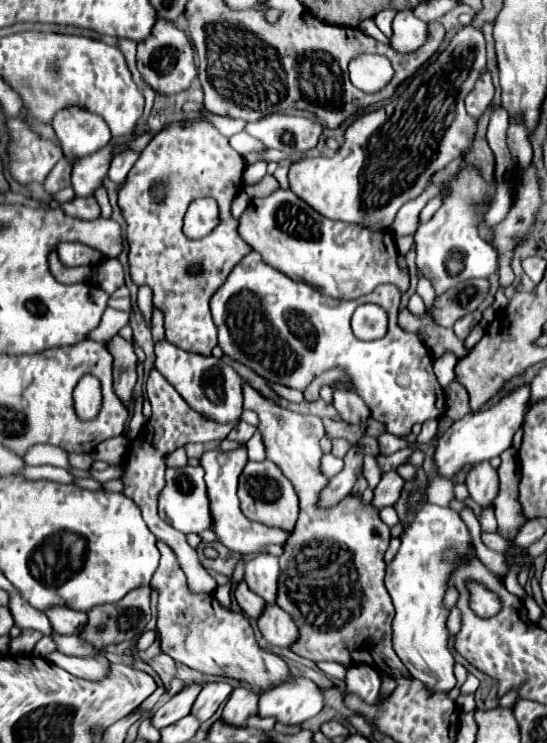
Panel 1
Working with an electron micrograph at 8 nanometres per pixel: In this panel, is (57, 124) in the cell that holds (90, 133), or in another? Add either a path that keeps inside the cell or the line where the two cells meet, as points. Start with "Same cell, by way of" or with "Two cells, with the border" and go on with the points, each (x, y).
Same cell, by way of (74, 133)

